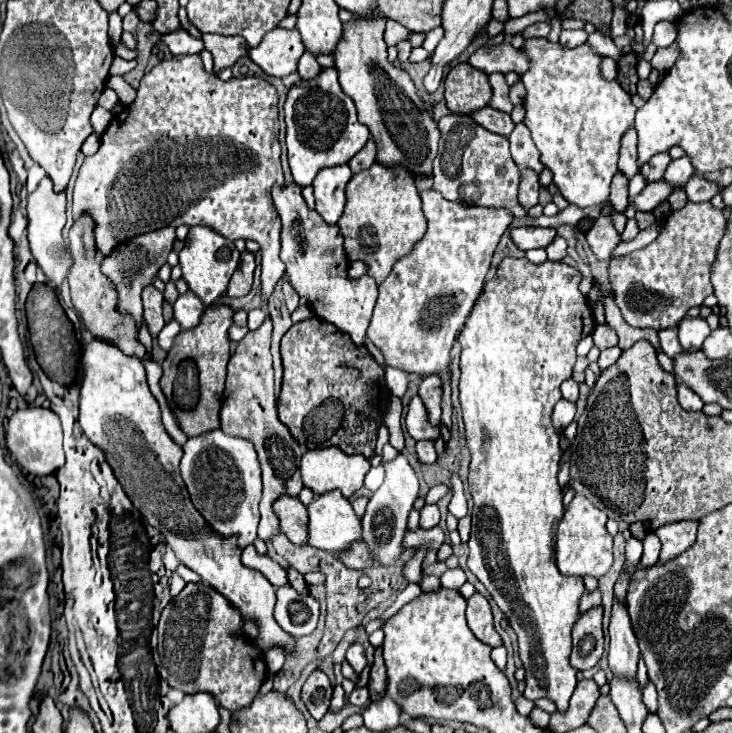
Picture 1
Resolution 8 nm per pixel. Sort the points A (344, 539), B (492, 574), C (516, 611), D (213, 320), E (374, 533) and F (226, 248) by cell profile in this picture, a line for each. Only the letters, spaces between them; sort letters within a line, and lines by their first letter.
A
B C
D
E
F

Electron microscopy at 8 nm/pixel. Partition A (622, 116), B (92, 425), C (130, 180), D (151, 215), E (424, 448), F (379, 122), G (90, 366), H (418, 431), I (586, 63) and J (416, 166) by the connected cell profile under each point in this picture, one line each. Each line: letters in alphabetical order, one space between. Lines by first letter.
A I
B G
C D
E
F J
H

